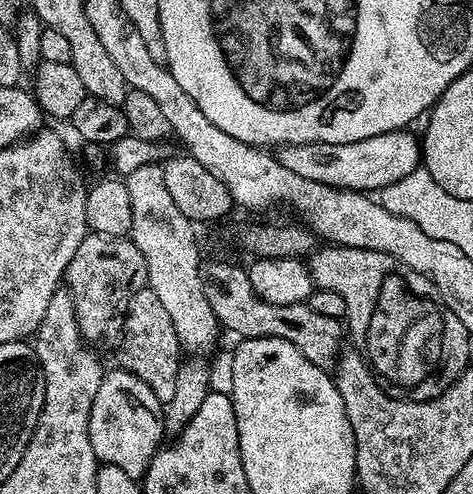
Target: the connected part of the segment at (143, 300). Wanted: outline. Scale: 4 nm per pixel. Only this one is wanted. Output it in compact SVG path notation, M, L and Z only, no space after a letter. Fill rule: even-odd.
M150 287L139 288L130 297L128 323L124 328L126 336L125 367L134 372L148 386L152 386L152 394L160 401L167 401L175 393L176 374L180 363L180 349L176 338L176 326L172 318L168 318L168 310L160 306L160 298Z

